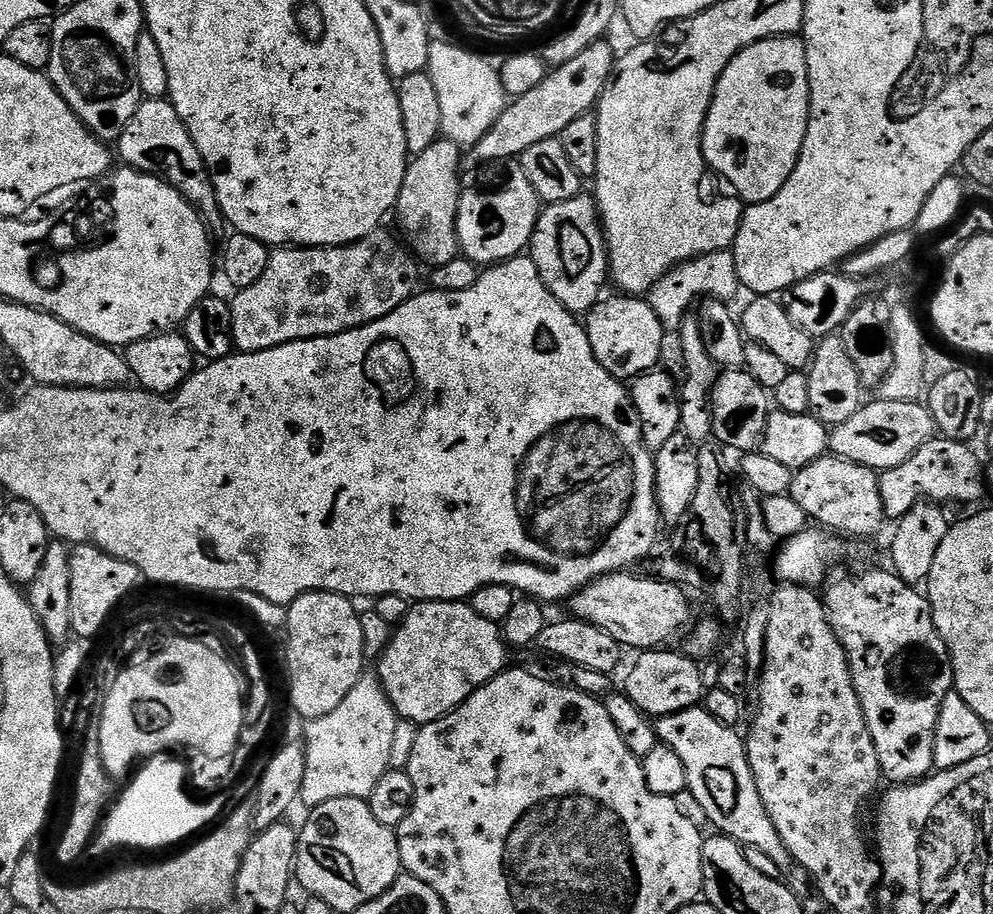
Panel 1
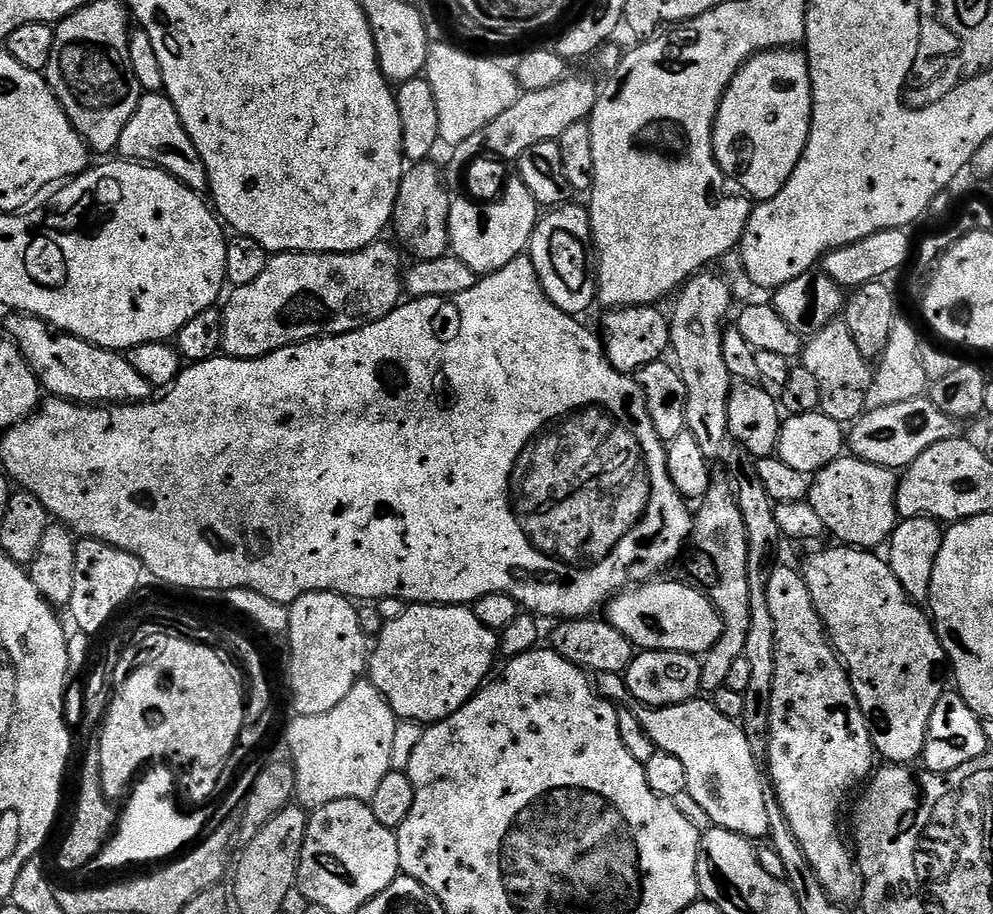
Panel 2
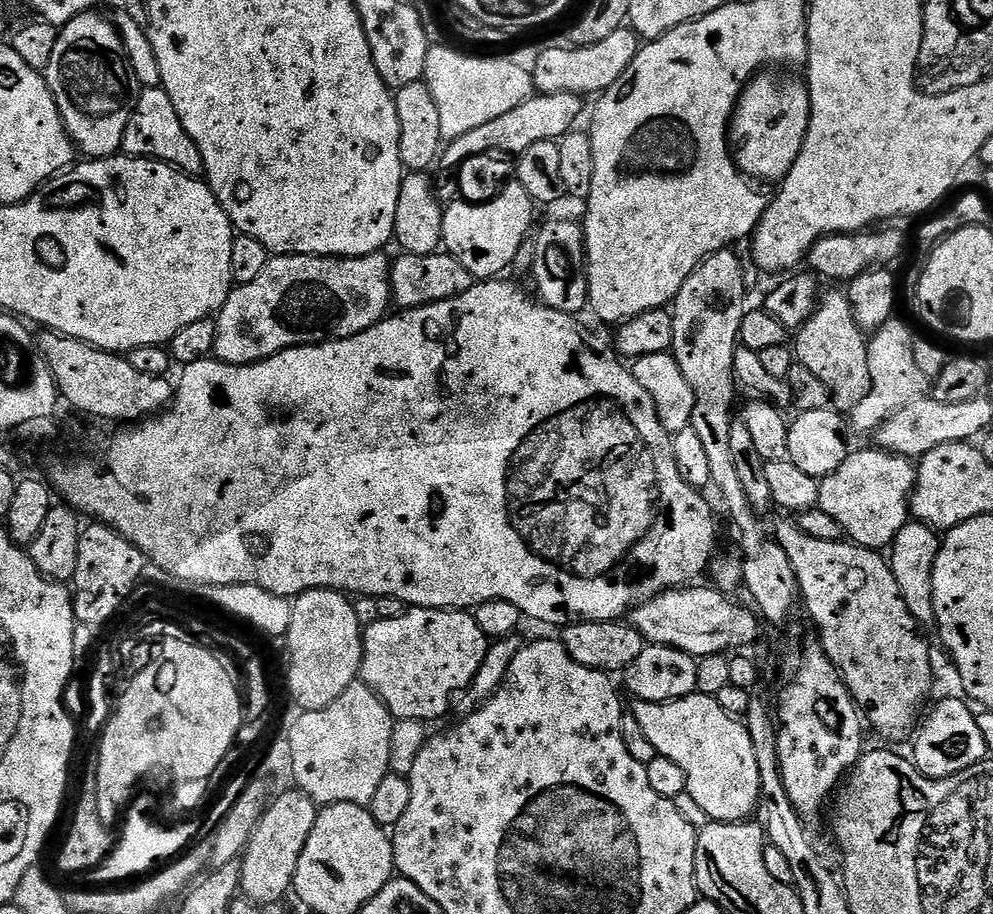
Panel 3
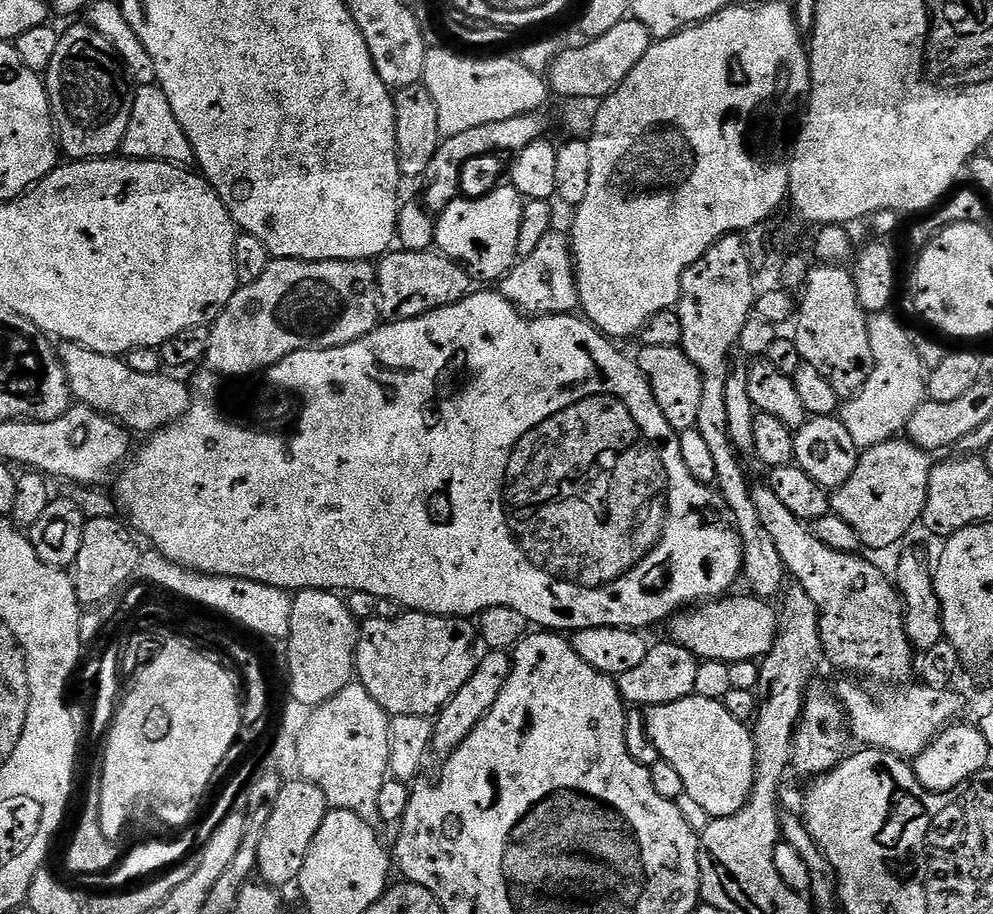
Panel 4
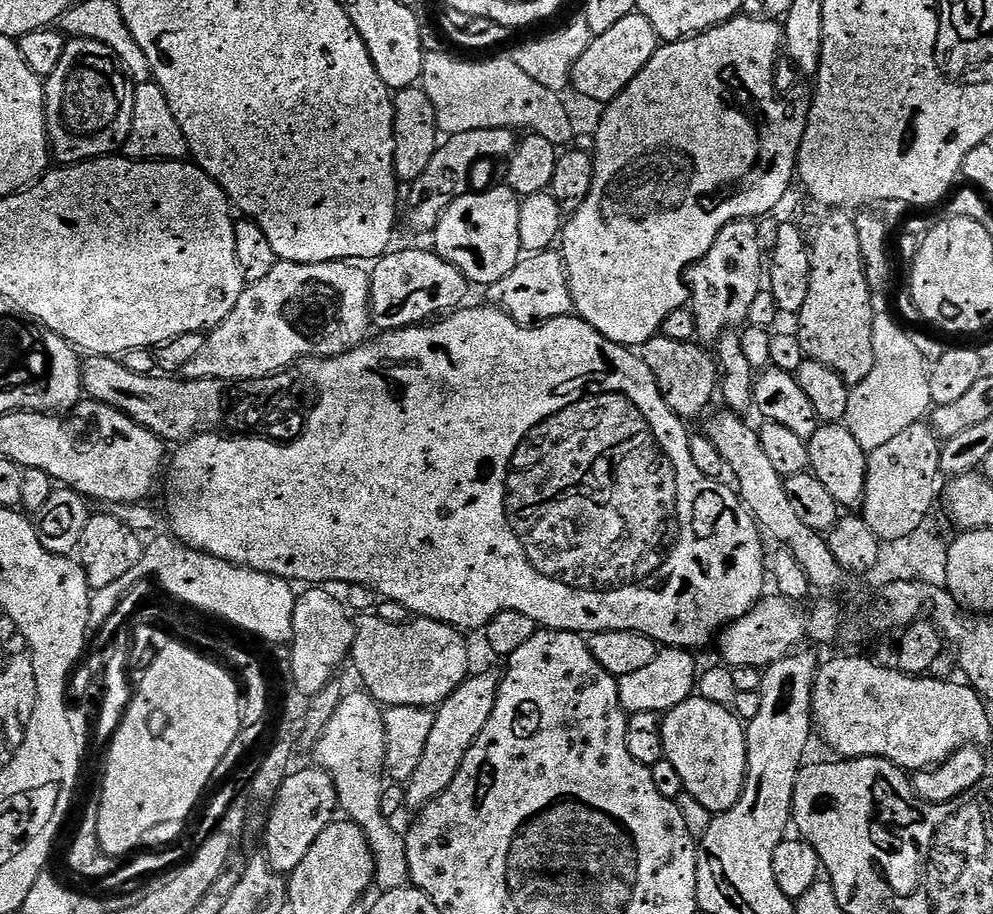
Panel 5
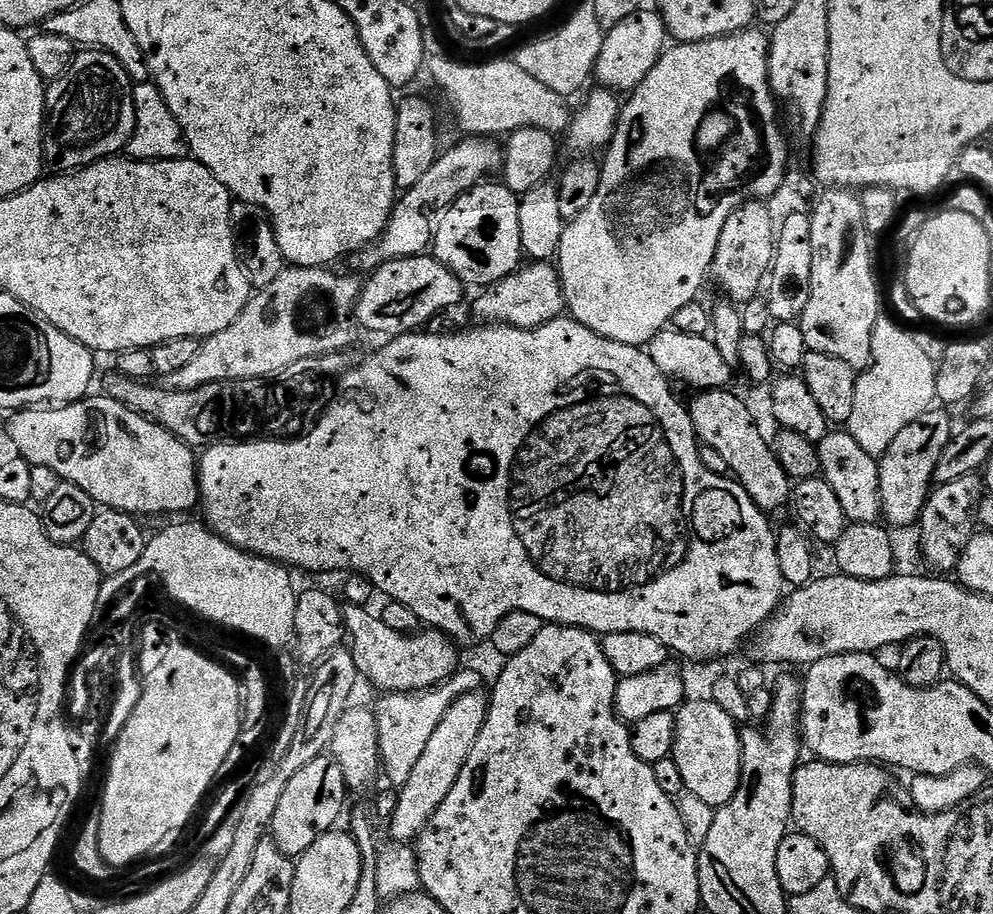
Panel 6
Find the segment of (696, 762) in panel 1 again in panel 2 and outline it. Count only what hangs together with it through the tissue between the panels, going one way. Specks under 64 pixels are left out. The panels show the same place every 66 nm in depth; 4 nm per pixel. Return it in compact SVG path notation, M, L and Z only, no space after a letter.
M708 698L687 700L665 708L636 704L634 711L638 722L642 722L642 730L646 730L657 749L674 754L674 758L686 766L687 791L694 802L698 802L698 806L710 814L715 827L749 838L769 835L770 819L763 797L766 780L761 765L756 764L750 752L746 734L737 721L726 718L726 714L718 714Z

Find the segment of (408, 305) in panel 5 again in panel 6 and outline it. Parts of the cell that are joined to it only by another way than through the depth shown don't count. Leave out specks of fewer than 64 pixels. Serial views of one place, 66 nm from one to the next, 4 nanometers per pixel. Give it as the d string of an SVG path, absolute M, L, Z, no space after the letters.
M432 254L383 261L369 276L372 277L363 281L356 300L354 320L368 332L381 332L384 338L423 329L427 320L454 307L466 291L464 281Z

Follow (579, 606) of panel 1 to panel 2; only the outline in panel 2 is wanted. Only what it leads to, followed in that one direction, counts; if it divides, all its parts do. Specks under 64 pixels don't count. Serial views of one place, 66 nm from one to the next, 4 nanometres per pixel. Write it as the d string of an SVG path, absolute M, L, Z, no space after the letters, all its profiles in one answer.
M656 578L646 584L629 586L623 592L616 593L606 605L606 619L614 626L614 630L622 630L626 638L637 649L646 652L690 652L703 654L719 642L719 636L724 631L723 618L712 604L706 592L688 582L679 584L676 580Z

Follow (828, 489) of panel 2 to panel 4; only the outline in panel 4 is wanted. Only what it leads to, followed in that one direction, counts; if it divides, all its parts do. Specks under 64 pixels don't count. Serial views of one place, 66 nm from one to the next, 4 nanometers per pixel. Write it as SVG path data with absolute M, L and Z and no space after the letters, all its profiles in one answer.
M893 438L873 448L865 448L861 451L854 474L850 474L842 487L831 493L831 511L858 530L861 543L866 548L892 548L915 524L921 523L933 467L933 457L907 438Z

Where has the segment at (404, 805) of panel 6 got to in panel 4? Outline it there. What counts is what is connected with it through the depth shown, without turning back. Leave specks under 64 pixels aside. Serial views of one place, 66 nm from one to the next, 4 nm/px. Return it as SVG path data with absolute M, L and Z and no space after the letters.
M488 650L483 654L485 656L479 657L476 669L470 675L470 680L458 690L456 696L452 696L446 702L439 715L435 717L430 748L433 753L436 751L440 758L447 758L455 748L462 746L464 739L486 718L494 702L498 702L498 694L502 694L502 686L506 686L510 678L512 657L508 652Z

